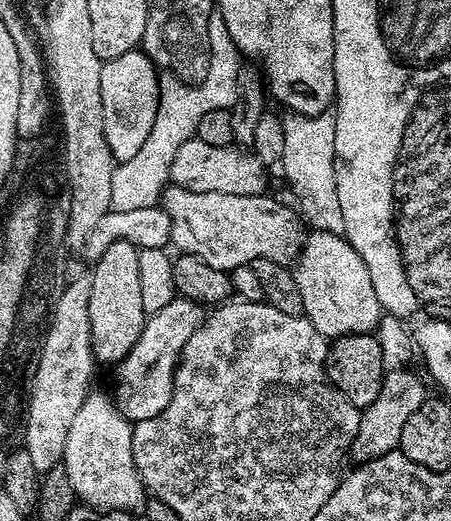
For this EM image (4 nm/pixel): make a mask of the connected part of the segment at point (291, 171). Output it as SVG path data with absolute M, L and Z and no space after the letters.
M333 113L302 116L297 119L298 131L284 140L284 156L280 170L286 173L286 182L294 193L293 201L303 219L314 230L324 230L333 234L344 235L344 215L340 212L340 196L336 196L336 176L334 175L334 153L336 152L336 124Z

